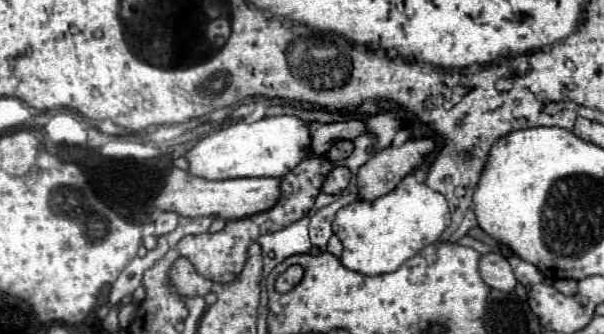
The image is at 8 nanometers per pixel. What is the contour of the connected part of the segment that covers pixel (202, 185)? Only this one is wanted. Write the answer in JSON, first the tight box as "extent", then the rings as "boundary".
{"extent":[152,168,280,220],"boundary":[[[172,168],[166,178],[164,190],[156,196],[152,208],[176,210],[180,216],[210,216],[222,220],[242,220],[260,212],[268,212],[280,200],[280,180],[278,178],[234,178],[234,180],[206,180],[198,176],[190,176],[180,168]]]}

